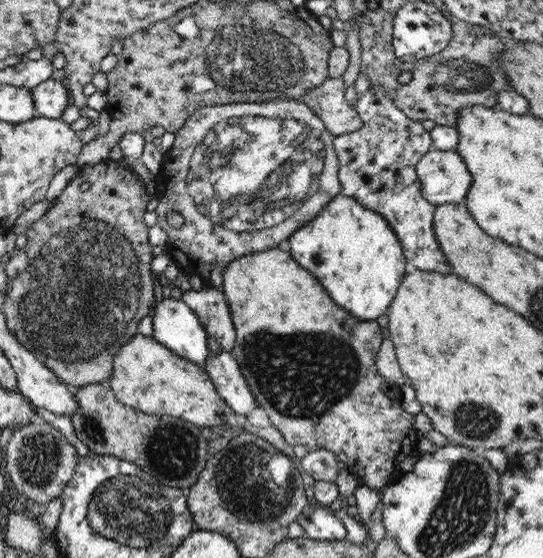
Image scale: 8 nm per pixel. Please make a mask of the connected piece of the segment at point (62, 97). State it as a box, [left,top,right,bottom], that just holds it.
[30,77,69,119]

